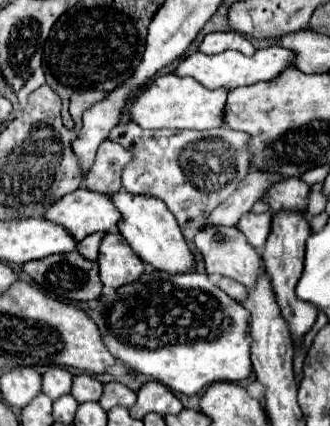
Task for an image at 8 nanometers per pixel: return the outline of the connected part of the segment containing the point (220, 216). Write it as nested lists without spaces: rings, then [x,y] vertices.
[[[249,171],[249,175],[239,183],[239,187],[229,195],[229,199],[221,203],[219,207],[215,207],[215,211],[211,211],[205,227],[237,225],[239,217],[251,211],[253,203],[259,201],[263,191],[271,187],[271,183],[281,181],[281,179],[283,179],[281,175],[263,175],[263,171]]]

